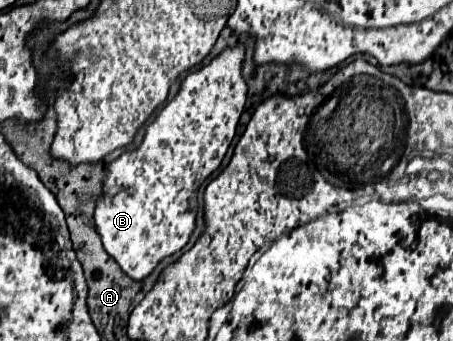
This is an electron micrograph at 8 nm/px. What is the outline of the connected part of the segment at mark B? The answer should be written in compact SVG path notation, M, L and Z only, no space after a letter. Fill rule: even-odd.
M227 47L223 53L211 59L209 65L189 73L177 95L161 109L155 121L147 127L141 145L133 151L125 151L121 157L107 165L107 175L103 181L101 197L97 197L95 207L95 231L101 237L103 249L117 261L125 275L135 281L143 281L165 257L183 249L195 231L195 219L199 209L199 187L203 181L221 165L233 137L237 131L239 117L247 99L247 83L243 79L245 47ZM189 133L213 133L207 141L195 141Z

